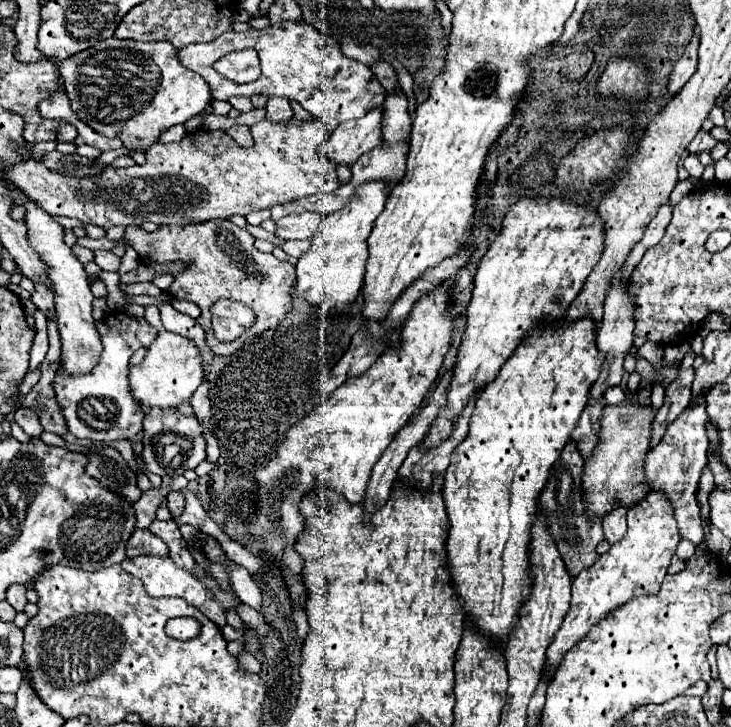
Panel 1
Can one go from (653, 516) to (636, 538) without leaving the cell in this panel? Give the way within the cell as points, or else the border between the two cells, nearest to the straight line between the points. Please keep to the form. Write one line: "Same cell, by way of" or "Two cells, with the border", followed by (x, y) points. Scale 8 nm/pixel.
Same cell, by way of (650, 532)

